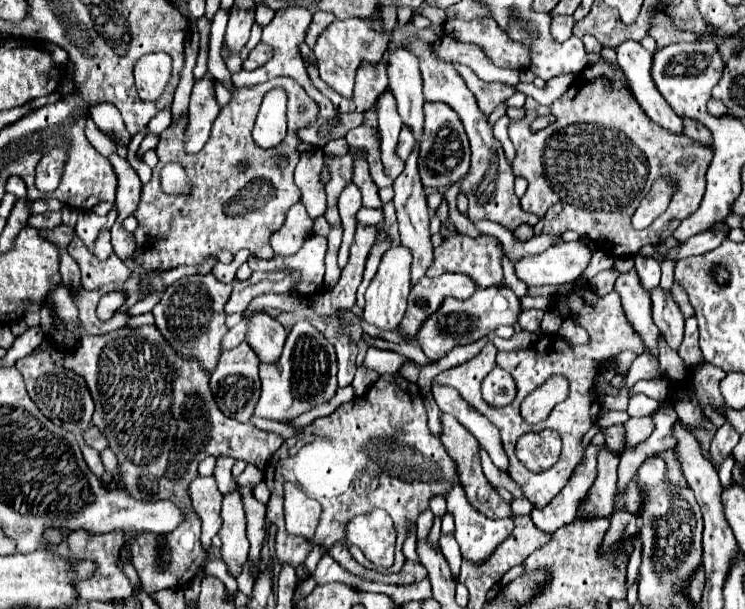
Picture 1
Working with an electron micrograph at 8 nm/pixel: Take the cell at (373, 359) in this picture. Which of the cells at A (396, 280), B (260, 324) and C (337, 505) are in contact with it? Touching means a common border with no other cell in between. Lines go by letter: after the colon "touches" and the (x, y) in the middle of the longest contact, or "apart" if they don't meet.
A: apart
B: apart
C: touches (389, 374)

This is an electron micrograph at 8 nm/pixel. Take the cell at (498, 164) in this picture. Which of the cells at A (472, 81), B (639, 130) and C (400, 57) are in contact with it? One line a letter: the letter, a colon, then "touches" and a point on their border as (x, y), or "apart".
A: touches (469, 89)
B: touches (527, 211)
C: touches (418, 68)

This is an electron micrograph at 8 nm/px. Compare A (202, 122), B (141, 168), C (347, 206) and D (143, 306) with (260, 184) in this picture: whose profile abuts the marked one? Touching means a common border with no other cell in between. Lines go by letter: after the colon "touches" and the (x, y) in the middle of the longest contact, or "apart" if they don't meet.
A: touches (206, 140)
B: touches (149, 179)
C: apart
D: touches (136, 303)

